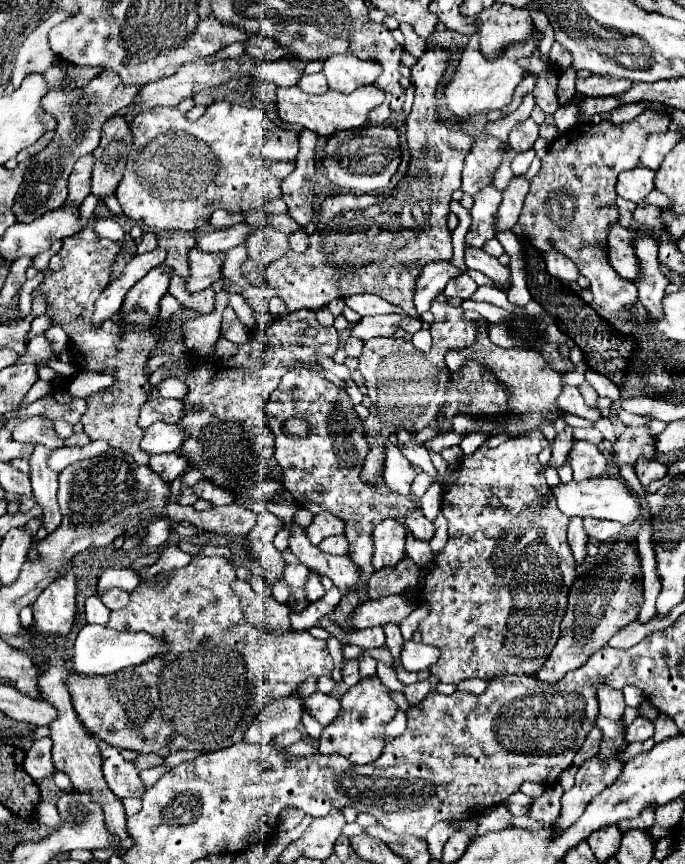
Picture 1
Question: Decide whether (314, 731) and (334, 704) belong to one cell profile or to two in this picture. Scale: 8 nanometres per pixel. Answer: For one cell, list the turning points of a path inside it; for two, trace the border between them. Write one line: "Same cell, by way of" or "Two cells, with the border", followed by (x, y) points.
Two cells, with the border (304, 709), (310, 711), (312, 717), (315, 717), (321, 723), (321, 726), (324, 727)

